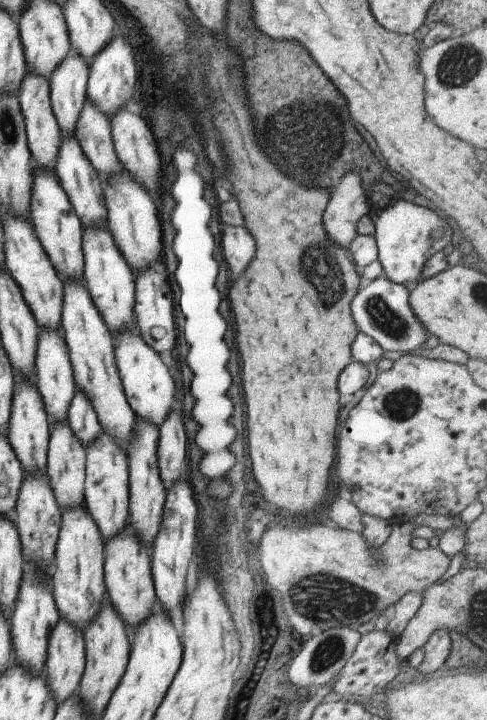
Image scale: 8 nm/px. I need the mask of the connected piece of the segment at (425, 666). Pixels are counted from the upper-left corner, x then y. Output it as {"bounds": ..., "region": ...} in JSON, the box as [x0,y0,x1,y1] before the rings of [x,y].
{"bounds":[416,630,452,677],"region":[[[436,630],[424,644],[425,656],[416,671],[422,677],[439,673],[444,668],[443,664],[447,661],[451,648],[452,639],[449,632]]]}

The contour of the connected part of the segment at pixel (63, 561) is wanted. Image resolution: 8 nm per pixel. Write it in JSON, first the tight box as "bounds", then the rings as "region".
{"bounds":[51,504,105,630],"region":[[[85,504],[78,508],[66,508],[61,512],[61,527],[54,554],[55,566],[51,578],[54,602],[59,618],[74,624],[78,630],[88,624],[88,620],[98,612],[104,596],[102,564],[104,564],[105,544],[100,530],[92,520]]]}

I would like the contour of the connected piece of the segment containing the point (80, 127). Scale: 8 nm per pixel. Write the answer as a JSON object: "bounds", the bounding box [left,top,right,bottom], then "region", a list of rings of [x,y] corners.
{"bounds":[76,97,123,178],"region":[[[88,97],[76,124],[76,138],[100,178],[112,178],[123,171],[123,165],[114,150],[111,124],[106,114],[98,110]]]}

